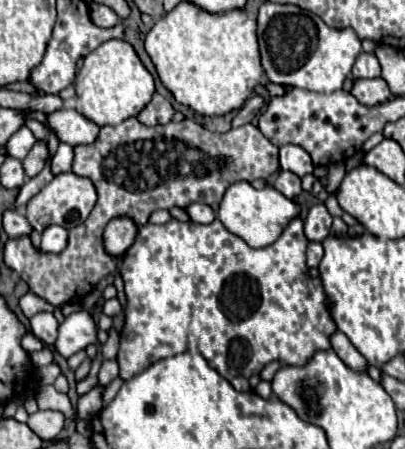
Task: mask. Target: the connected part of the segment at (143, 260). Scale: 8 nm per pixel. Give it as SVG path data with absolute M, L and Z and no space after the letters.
M177 219L165 225L143 225L119 267L125 283L125 325L117 353L121 367L119 377L129 381L151 363L183 351L201 353L207 363L229 381L237 375L249 379L275 359L283 365L307 363L315 351L329 347L329 335L337 329L325 307L319 279L307 277L307 243L301 219L293 219L283 235L263 249L253 249L243 243L243 239L229 233L219 219L209 225L193 221L181 223Z

